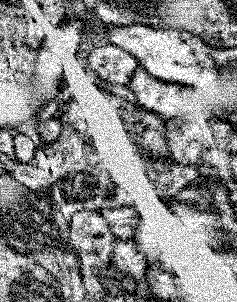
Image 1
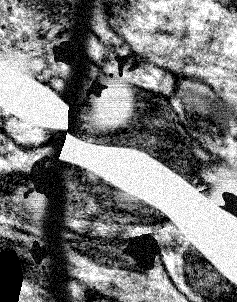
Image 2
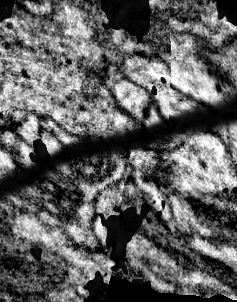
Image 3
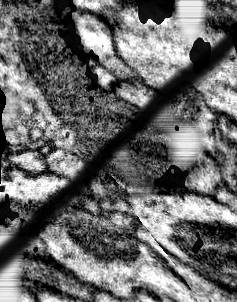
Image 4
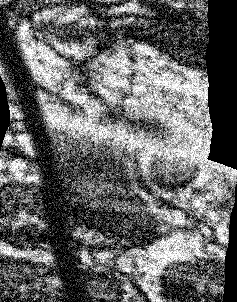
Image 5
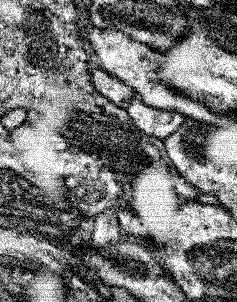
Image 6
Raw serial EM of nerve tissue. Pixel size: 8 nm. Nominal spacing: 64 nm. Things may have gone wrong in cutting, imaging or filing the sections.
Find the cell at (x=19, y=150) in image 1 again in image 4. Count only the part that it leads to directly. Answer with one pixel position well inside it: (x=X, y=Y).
(x=31, y=161)

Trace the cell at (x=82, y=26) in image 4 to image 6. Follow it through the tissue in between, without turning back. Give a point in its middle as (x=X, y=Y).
(x=136, y=65)

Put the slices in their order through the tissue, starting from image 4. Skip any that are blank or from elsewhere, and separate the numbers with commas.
4, 2, 5, 6, 3, 1

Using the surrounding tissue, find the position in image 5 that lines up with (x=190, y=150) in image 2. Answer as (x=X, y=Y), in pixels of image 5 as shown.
(x=155, y=201)

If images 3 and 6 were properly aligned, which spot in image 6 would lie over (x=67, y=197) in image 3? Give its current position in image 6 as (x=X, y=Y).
(x=66, y=219)

